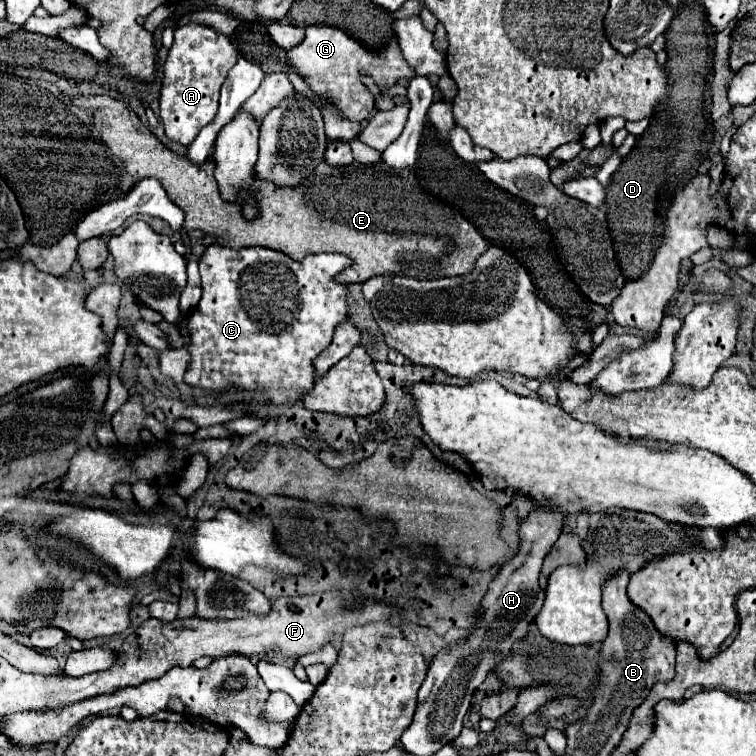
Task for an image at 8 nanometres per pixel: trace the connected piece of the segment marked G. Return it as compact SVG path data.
M307 26L303 42L289 50L287 58L295 72L305 78L313 92L317 92L327 104L333 104L341 116L359 122L369 120L375 110L375 98L363 86L361 74L369 74L383 92L387 92L387 88L391 88L397 80L415 76L407 60L401 56L397 38L389 42L387 50L383 50L381 54L373 54L363 48L357 40L349 38L343 30L331 26Z

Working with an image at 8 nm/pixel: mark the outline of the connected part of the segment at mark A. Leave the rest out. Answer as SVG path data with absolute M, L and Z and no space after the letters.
M189 22L185 26L175 28L175 40L169 48L167 60L163 64L163 88L161 88L161 122L165 126L165 134L169 140L189 146L197 132L207 126L217 114L217 98L221 84L227 78L227 72L237 62L239 52L227 40L227 36L219 34L215 28Z

